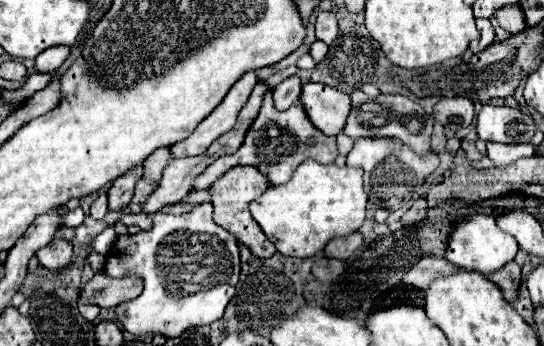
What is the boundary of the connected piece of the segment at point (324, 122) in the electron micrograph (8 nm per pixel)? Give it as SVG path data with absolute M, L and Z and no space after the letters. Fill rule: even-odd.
M306 83L302 86L300 100L308 112L312 124L328 136L342 132L348 112L350 96L322 83Z

